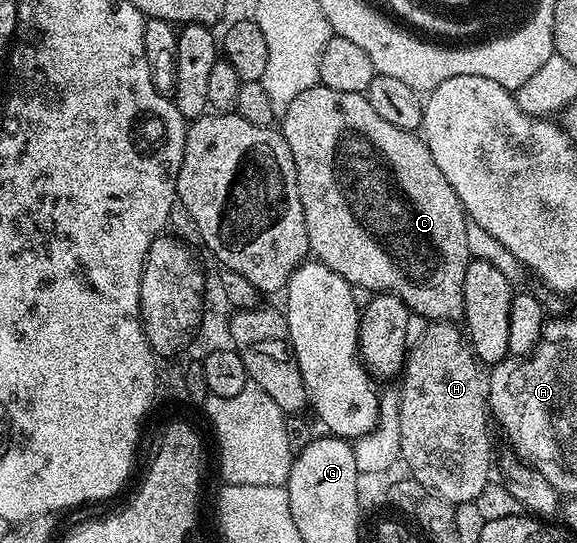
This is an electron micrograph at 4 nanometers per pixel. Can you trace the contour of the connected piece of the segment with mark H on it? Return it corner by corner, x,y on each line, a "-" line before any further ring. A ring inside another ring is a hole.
434,321
426,324
420,330
417,342
412,342
411,348
408,350
405,358
405,367
403,370
403,378
405,382
399,388
399,396
401,399
401,457
403,461
409,464
412,480
423,483
423,487
427,487
431,491
435,491
439,495
443,495
443,499
447,499
455,507
468,501
476,502
481,491
491,481
489,475
489,464
493,461
493,445
489,442
489,423
491,425
491,414
489,407
489,396
487,394
487,381
481,372
482,366
479,364
477,357
473,354
473,346
469,343
469,338
463,332
460,324
452,321

